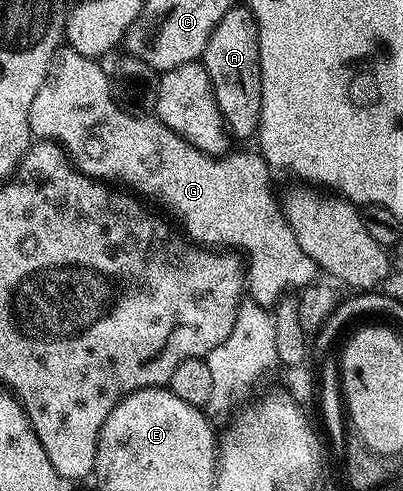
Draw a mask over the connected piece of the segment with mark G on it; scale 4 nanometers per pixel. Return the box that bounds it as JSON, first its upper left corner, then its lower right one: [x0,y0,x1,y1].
[29,47,317,307]

